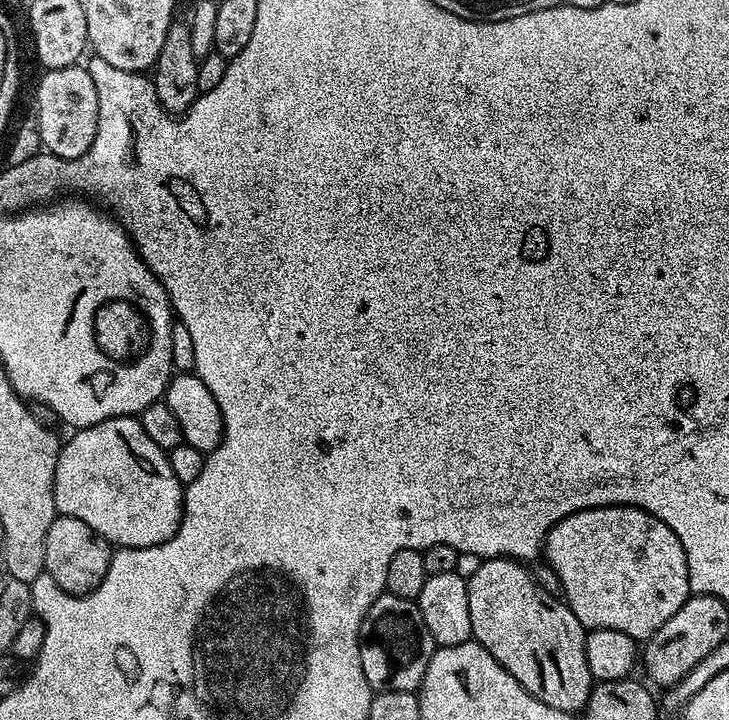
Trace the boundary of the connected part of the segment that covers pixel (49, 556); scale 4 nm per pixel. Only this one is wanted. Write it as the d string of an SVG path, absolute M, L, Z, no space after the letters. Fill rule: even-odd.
M57 515L56 520L50 522L50 530L46 530L44 571L50 574L50 578L54 578L59 588L72 596L87 596L100 585L102 578L106 578L113 551L113 545L90 530L86 522L81 522L79 518Z

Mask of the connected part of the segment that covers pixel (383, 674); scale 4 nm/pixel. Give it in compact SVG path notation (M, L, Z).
M385 591L384 595L374 602L374 606L370 606L360 627L360 661L362 674L366 674L366 682L372 687L373 693L390 690L416 692L426 674L426 666L433 651L432 635L426 630L426 622L422 622L420 605L417 601L398 598L392 592Z

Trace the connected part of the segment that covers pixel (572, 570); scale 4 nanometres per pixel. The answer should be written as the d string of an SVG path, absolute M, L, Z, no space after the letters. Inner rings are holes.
M615 504L605 508L583 508L562 518L548 532L542 545L543 559L548 559L554 575L564 587L562 599L586 630L622 630L637 642L646 642L688 601L688 563L678 534L645 508Z

